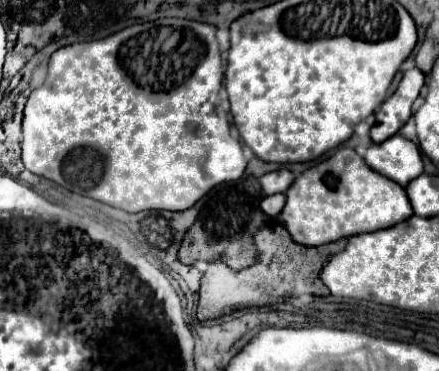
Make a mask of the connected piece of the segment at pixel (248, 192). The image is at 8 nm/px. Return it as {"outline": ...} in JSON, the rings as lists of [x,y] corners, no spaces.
{"outline":[[[252,177],[220,183],[218,187],[210,189],[208,195],[204,197],[204,205],[198,213],[194,227],[190,227],[186,239],[182,241],[178,259],[182,263],[194,263],[196,259],[202,261],[218,259],[236,271],[256,263],[256,247],[252,243],[252,235],[268,221],[268,217],[258,207],[260,199],[262,199],[262,189],[256,185]]]}

